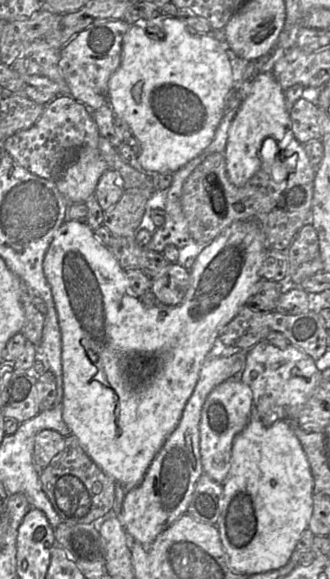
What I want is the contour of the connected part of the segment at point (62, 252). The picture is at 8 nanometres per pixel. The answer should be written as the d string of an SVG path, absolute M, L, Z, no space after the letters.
M66 220L53 237L43 261L43 270L51 288L61 331L61 357L63 372L62 416L70 431L87 453L87 455L116 483L123 485L126 490L138 486L152 460L164 445L167 438L176 429L183 410L191 397L199 379L201 367L207 355L217 343L217 338L224 327L245 306L246 301L255 293L255 286L260 280L260 269L264 256L265 236L254 220L236 221L223 231L214 241L203 248L190 268L190 284L184 301L176 306L158 304L153 307L145 306L138 296L130 291L128 279L114 255L94 235L94 231L86 222Z

